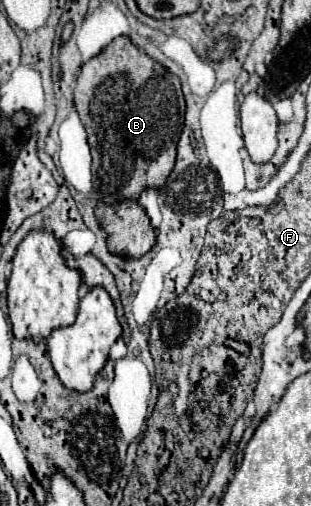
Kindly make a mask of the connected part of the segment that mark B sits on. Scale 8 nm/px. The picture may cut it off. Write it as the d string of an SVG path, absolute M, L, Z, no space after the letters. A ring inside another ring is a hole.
M116 37L100 55L82 65L74 89L74 103L86 127L92 147L94 191L102 203L114 205L122 199L138 199L144 187L162 187L176 161L176 143L184 125L184 97L180 79L162 69L158 61L140 51L130 37Z

